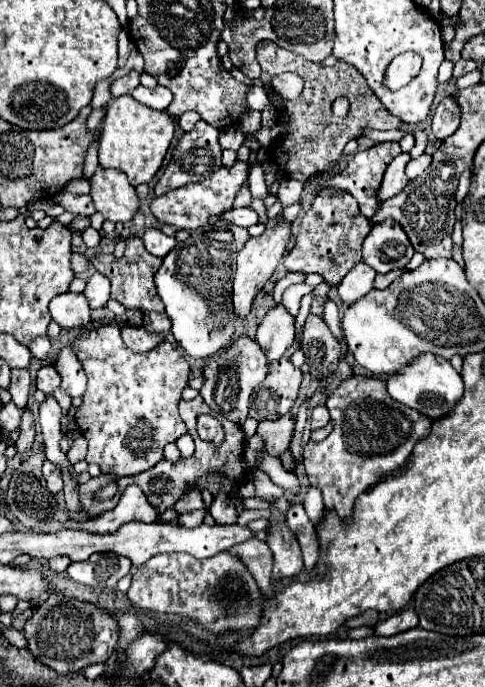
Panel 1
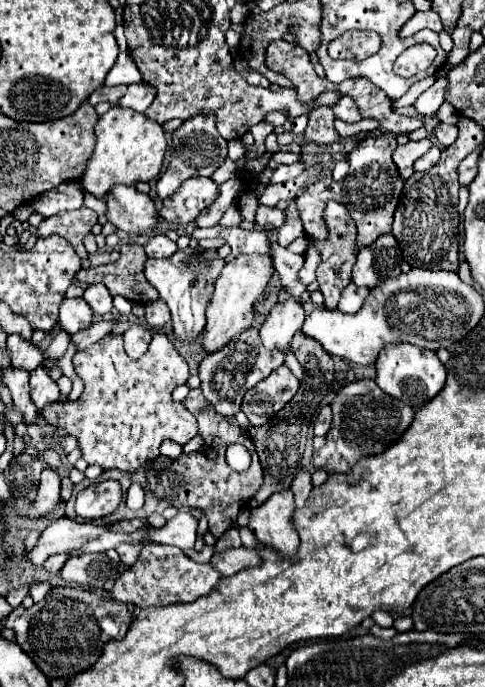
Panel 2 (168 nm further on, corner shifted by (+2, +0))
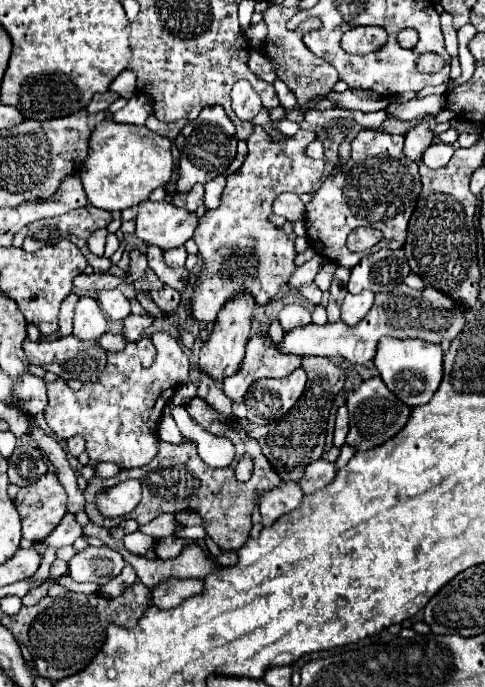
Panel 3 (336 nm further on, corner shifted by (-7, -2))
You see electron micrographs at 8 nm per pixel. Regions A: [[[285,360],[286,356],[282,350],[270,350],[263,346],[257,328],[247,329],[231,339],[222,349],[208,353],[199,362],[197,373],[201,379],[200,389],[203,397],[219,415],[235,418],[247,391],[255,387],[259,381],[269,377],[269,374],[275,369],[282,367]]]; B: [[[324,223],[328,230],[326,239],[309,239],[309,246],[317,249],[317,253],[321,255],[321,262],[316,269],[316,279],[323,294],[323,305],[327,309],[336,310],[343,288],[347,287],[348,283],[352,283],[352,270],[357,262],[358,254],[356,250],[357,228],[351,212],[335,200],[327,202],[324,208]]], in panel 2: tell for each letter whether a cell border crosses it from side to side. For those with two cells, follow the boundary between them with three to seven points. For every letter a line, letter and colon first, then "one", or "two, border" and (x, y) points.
A: one
B: one

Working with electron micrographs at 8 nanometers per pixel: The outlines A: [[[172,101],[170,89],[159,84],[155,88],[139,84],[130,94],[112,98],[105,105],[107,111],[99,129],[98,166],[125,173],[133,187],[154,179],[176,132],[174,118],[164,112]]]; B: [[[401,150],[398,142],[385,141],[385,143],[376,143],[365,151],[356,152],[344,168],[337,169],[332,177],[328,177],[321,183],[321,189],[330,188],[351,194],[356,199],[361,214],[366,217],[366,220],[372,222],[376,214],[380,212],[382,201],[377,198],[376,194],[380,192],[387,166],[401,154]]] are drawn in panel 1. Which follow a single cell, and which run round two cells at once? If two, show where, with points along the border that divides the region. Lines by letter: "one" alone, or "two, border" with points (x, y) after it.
A: two, border (130, 93), (134, 100), (153, 109), (163, 111)
B: one

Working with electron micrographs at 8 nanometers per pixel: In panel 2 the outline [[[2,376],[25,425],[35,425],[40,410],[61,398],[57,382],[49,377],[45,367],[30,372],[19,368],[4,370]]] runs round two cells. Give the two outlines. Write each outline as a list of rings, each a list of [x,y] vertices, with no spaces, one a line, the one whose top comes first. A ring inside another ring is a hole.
[[[38,367],[30,371],[31,400],[37,409],[58,402],[61,398],[57,382],[49,377],[45,367]]]
[[[14,368],[4,370],[2,376],[10,391],[15,409],[22,414],[22,422],[28,426],[35,425],[39,419],[40,410],[32,404],[30,372]]]

